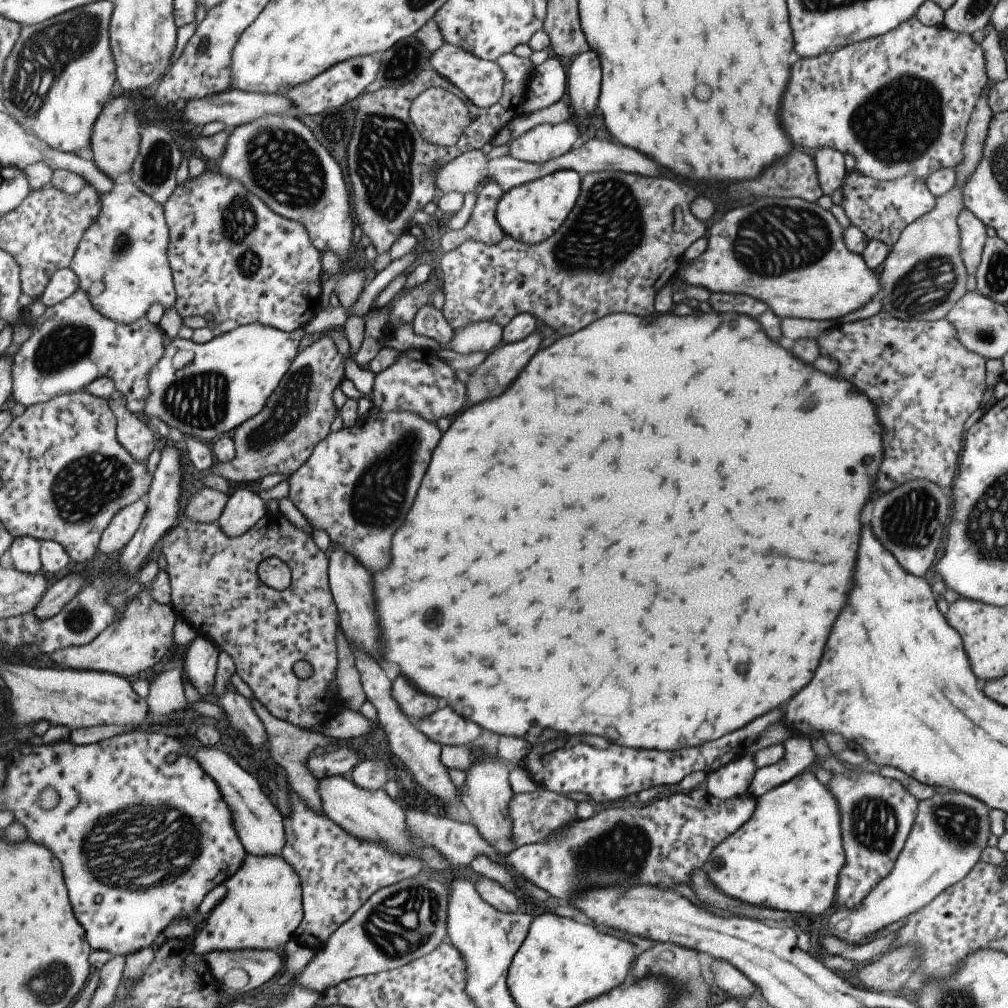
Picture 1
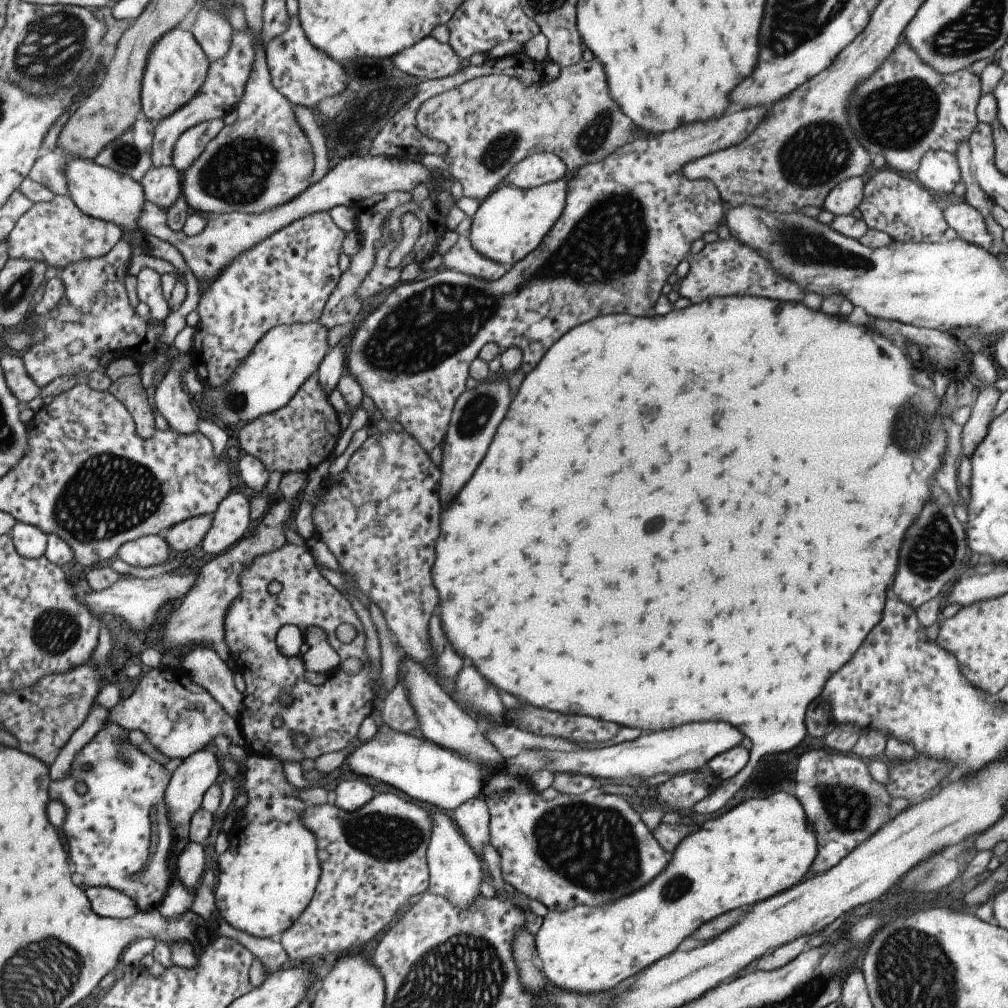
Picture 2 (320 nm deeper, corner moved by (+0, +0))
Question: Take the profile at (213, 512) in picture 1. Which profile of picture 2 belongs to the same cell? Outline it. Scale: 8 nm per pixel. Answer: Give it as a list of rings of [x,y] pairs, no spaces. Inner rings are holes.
[[[213,515],[190,518],[163,532],[174,554],[184,556],[193,548],[201,546],[207,531],[213,526],[213,519]]]

